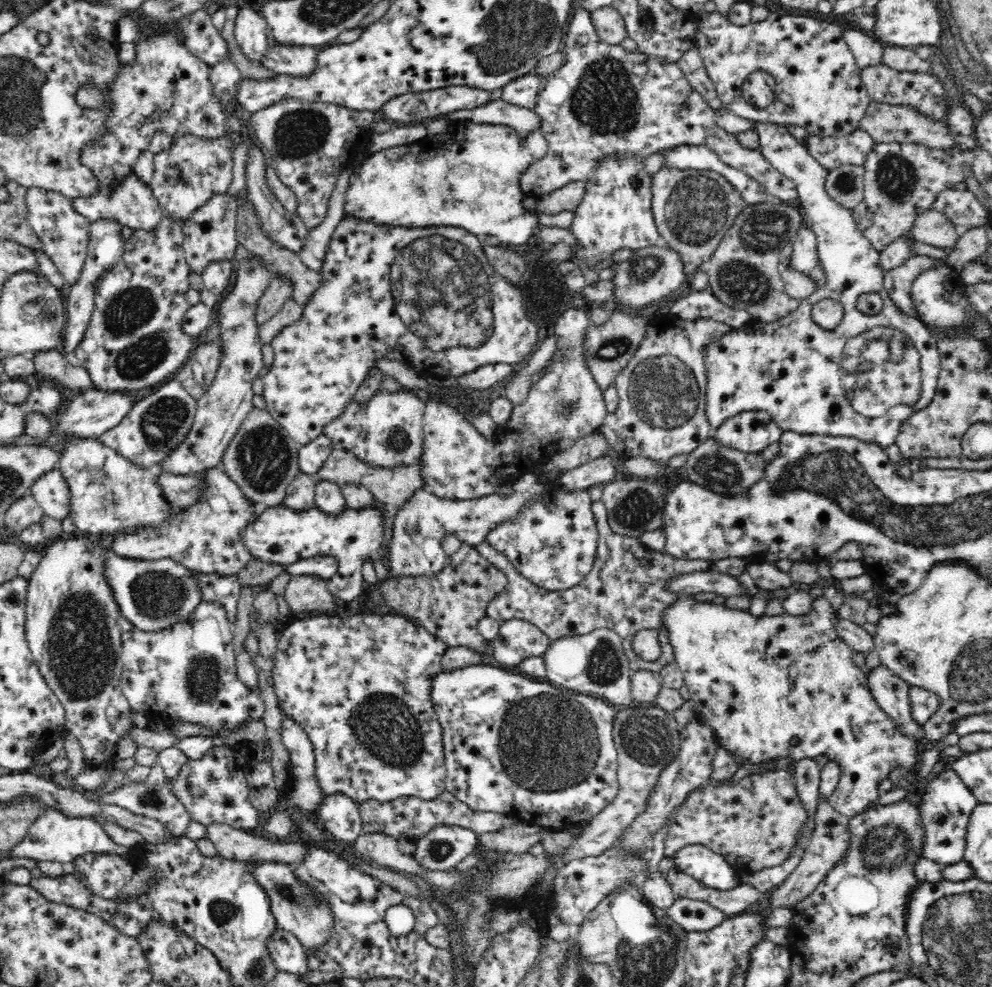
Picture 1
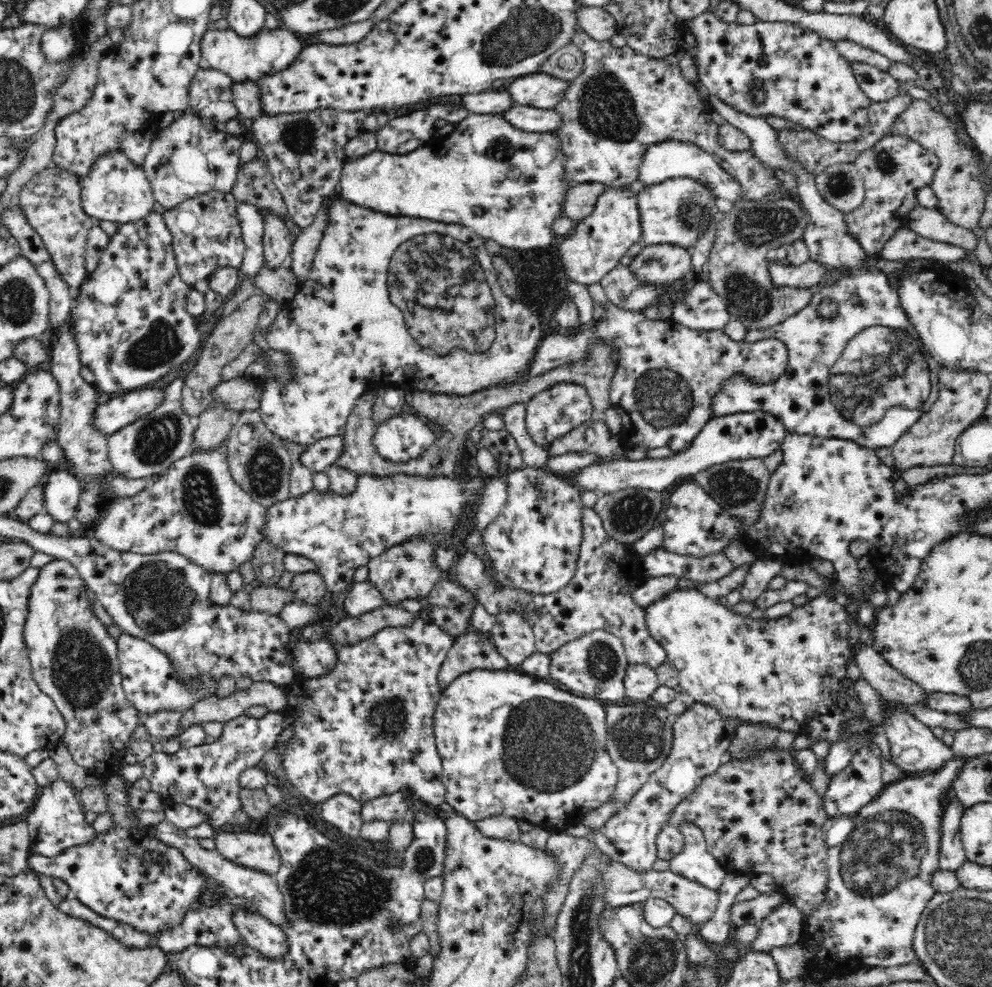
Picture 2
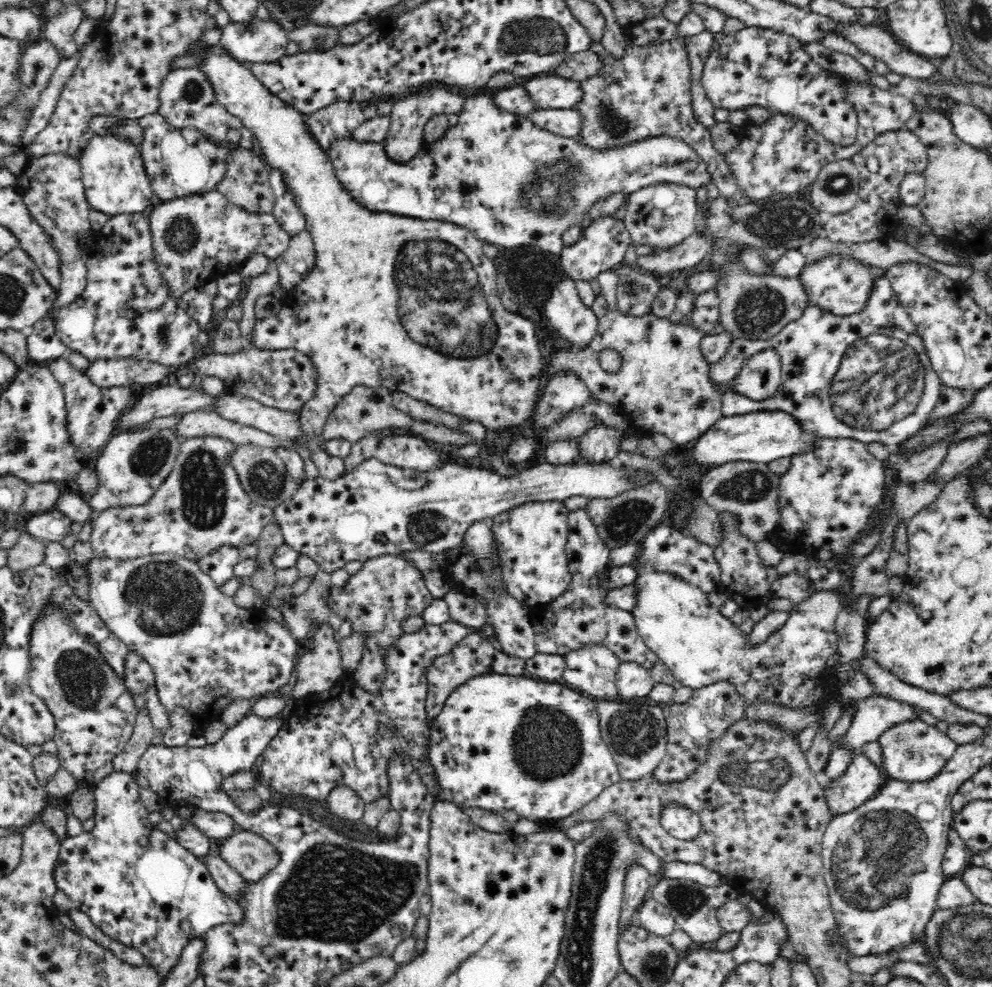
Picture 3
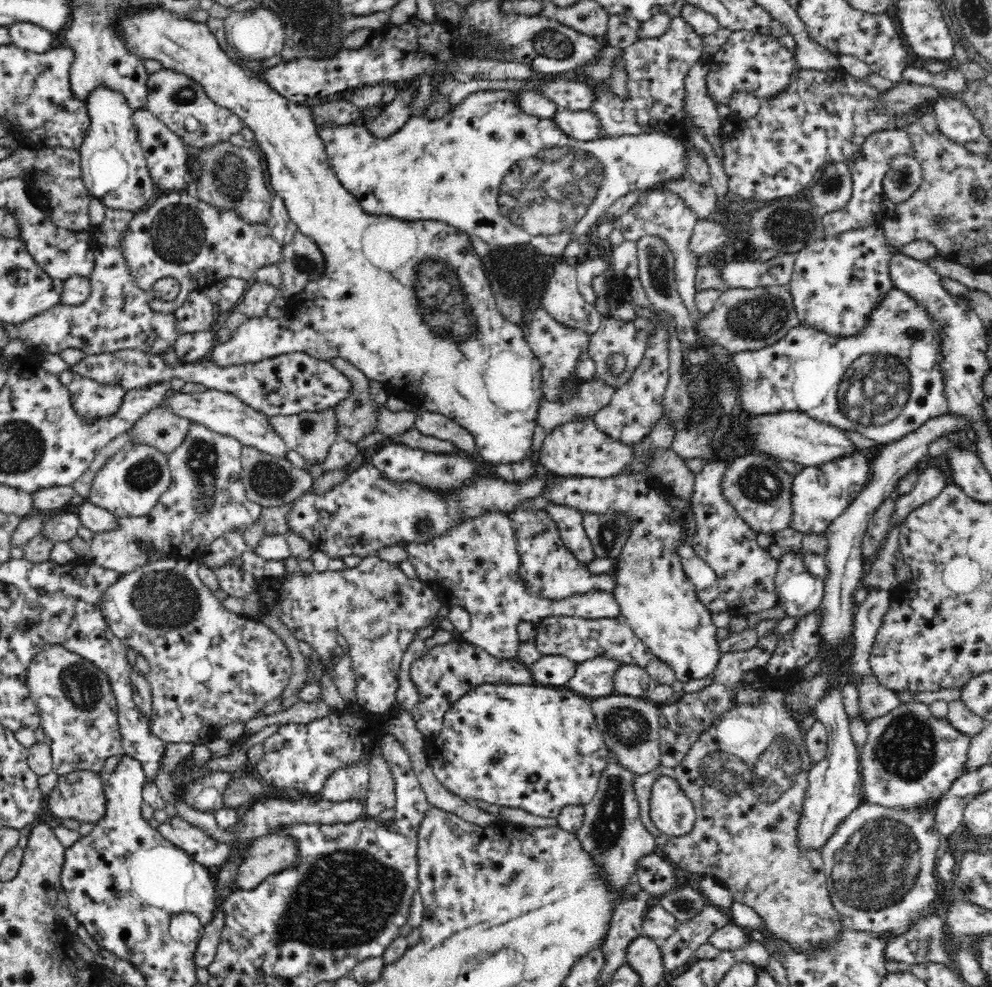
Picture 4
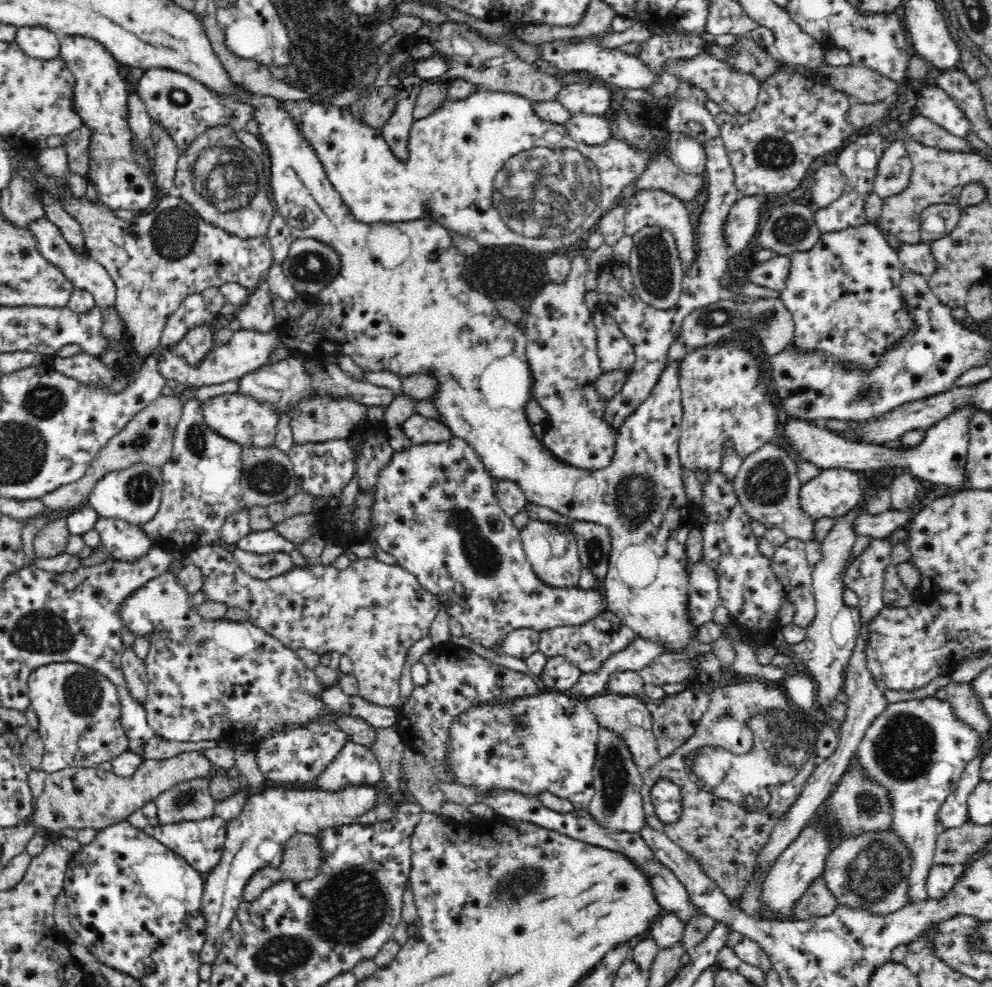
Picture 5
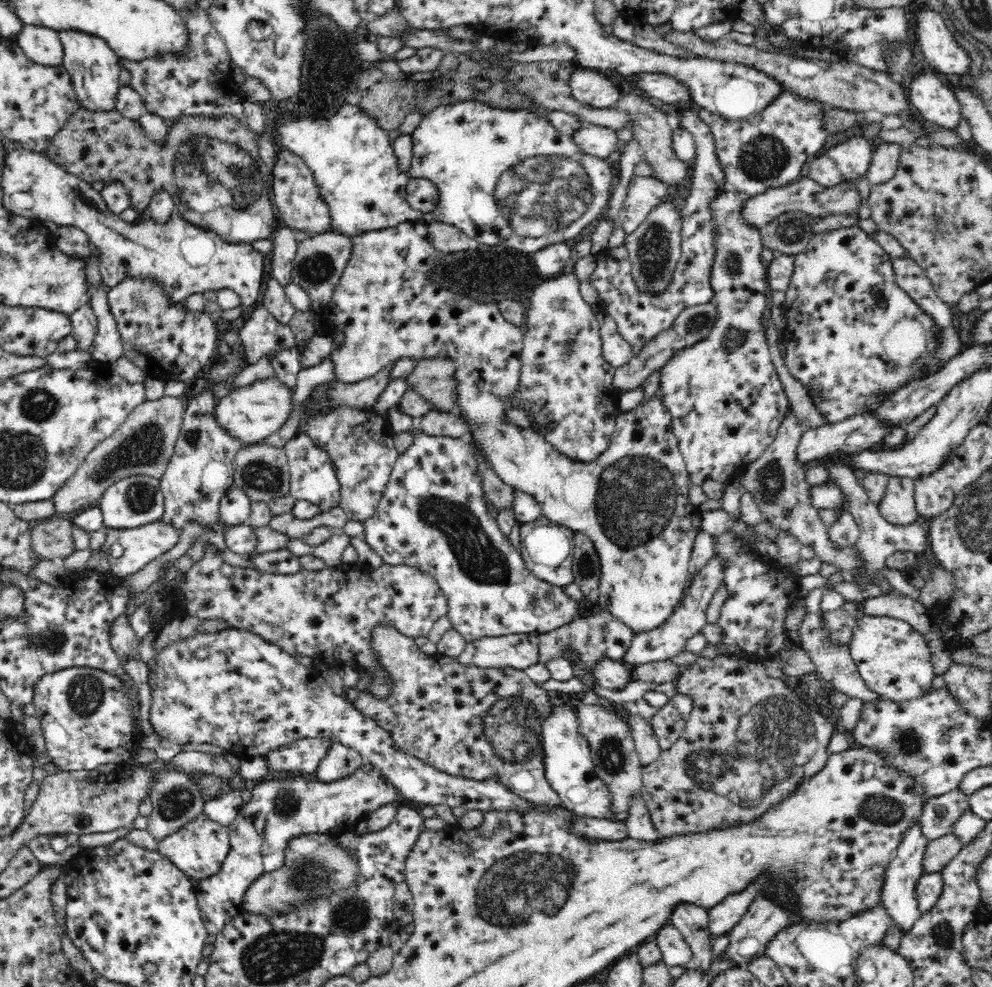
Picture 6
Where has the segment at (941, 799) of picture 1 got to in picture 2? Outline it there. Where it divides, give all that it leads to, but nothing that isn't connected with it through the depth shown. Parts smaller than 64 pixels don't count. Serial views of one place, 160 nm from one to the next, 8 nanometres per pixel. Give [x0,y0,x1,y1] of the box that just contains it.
[939,793,967,873]

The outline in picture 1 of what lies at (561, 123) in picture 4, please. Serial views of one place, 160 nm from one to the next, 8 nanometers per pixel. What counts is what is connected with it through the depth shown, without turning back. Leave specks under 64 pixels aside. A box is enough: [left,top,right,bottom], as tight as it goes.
[448,98,541,135]

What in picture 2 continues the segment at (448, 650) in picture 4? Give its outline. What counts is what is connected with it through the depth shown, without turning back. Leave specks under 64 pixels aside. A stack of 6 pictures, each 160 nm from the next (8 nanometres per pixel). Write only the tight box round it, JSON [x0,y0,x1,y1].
[438,630,509,692]

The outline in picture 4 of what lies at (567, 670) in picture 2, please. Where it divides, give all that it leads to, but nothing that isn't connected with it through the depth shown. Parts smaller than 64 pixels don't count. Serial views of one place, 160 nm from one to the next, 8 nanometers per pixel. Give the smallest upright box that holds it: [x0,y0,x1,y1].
[566,657,622,699]

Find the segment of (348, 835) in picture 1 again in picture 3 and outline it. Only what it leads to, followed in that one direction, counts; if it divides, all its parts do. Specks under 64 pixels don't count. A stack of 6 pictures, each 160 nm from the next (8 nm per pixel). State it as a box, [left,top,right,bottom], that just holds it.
[327,785,365,822]

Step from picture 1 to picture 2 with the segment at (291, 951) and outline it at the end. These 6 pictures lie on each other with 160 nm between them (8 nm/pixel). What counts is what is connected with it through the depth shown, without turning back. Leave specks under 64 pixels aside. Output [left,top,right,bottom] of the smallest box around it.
[230,908,286,958]

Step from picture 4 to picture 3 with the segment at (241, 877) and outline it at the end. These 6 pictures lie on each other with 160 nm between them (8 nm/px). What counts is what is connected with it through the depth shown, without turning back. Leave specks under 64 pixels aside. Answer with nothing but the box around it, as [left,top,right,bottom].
[216,830,280,883]

